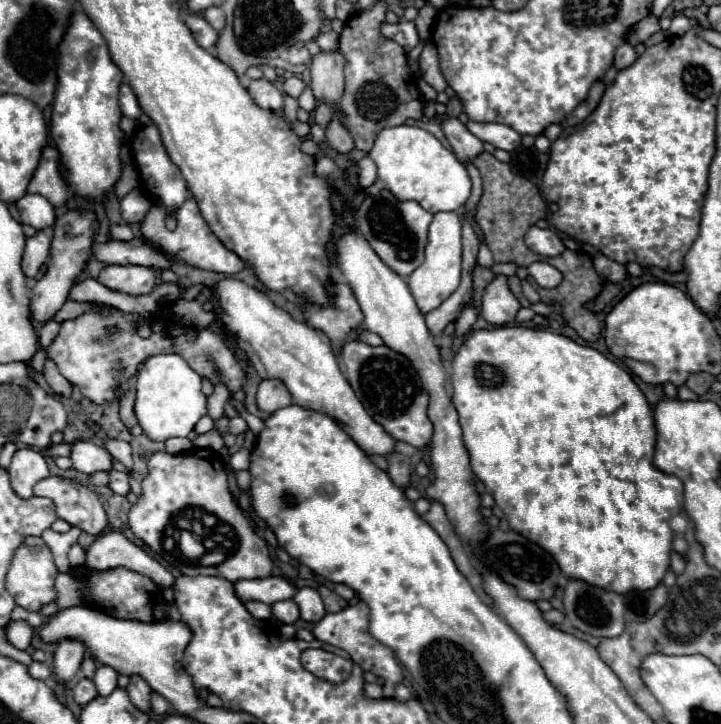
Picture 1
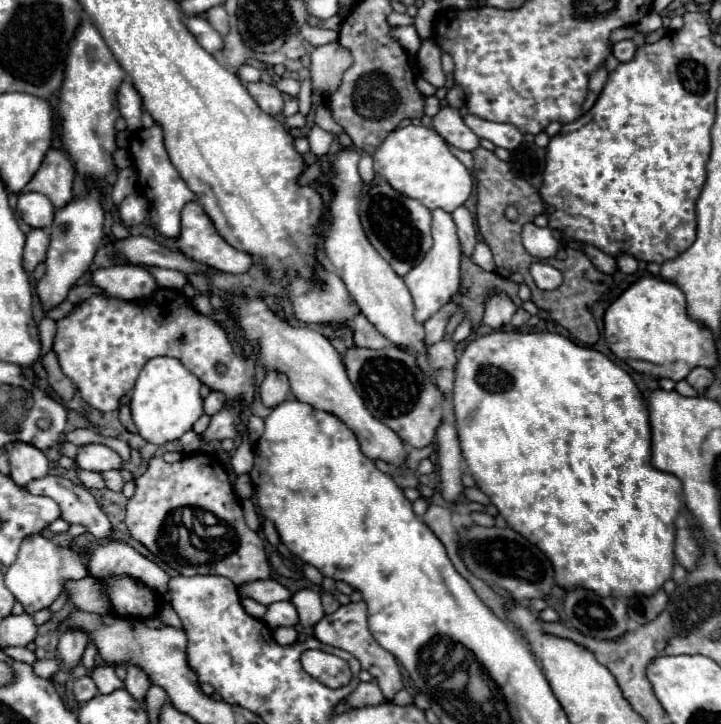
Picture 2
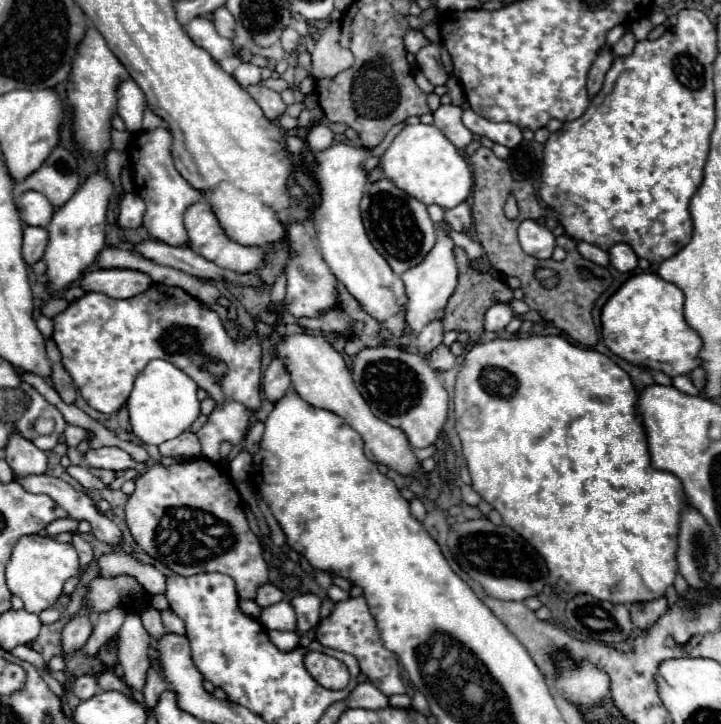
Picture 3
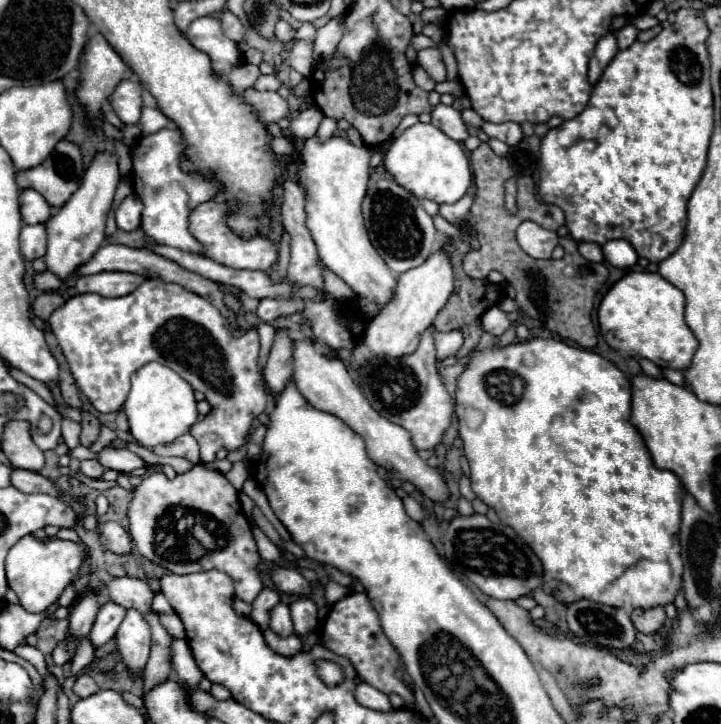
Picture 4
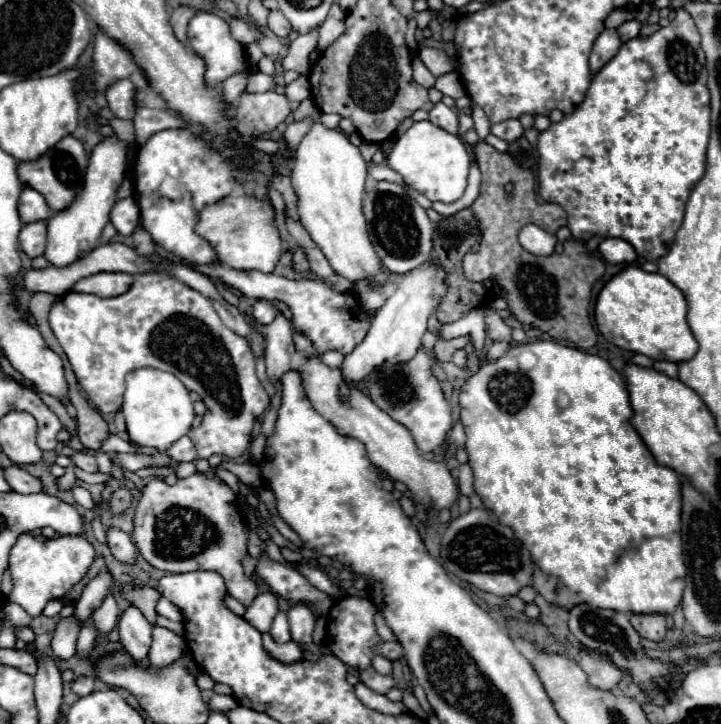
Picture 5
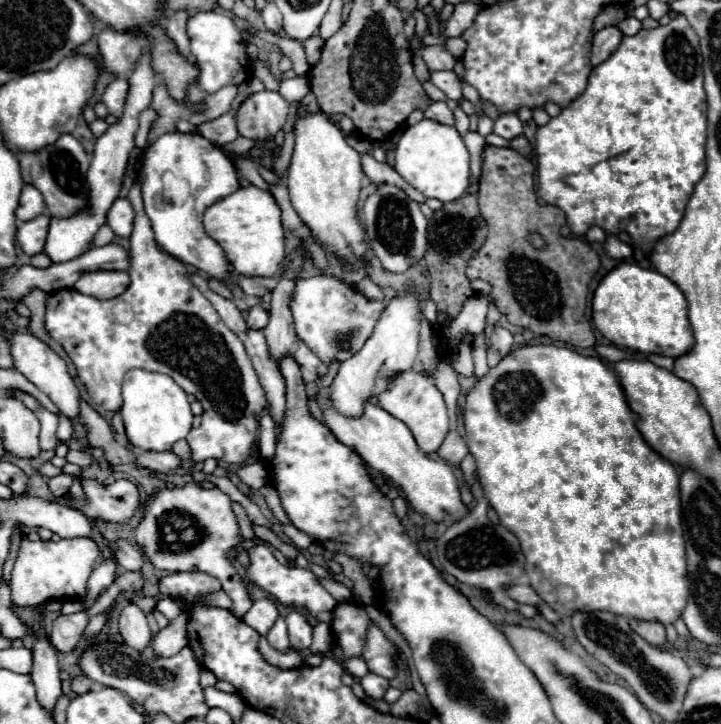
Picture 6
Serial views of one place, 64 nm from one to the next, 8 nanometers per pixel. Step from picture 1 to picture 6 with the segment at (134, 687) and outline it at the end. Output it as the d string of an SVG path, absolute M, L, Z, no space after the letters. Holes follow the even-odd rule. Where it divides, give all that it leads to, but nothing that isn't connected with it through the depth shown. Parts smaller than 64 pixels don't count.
M128 604L120 612L118 624L120 624L120 634L122 634L122 638L124 638L124 642L128 646L132 646L138 652L142 652L150 644L152 634L150 634L146 616L144 616L144 612L136 604Z

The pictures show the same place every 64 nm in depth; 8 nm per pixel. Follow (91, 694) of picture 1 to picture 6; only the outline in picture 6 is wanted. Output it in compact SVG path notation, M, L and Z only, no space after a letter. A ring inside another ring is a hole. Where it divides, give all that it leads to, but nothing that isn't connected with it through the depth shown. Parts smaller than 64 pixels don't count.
M84 674L72 678L72 692L84 694L84 692L90 692L90 690L92 690L92 680L88 680Z

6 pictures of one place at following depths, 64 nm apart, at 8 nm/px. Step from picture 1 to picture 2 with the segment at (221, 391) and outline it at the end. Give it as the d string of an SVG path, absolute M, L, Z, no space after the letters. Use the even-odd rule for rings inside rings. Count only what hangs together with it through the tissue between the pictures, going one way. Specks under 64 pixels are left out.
M210 394L210 396L204 400L204 412L206 412L208 416L216 414L222 406L224 406L224 396L222 396L222 394Z

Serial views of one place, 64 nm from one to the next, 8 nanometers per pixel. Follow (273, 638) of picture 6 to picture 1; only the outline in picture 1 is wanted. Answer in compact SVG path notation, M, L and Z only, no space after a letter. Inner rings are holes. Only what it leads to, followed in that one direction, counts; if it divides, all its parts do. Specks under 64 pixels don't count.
M282 600L282 602L272 604L272 616L282 624L294 624L300 618L300 612L298 612L296 602Z

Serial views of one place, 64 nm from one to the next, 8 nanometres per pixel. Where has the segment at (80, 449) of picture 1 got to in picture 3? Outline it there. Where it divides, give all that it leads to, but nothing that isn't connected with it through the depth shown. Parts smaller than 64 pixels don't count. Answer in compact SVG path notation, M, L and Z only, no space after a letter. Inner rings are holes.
M98 448L98 450L88 450L84 454L84 464L94 466L94 468L106 468L106 470L128 470L134 468L136 462L130 458L120 448Z

